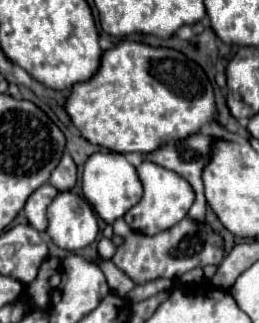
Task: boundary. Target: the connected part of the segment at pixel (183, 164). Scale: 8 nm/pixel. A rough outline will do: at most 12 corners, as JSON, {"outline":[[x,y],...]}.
{"outline":[[193,134],[147,156],[195,190],[189,218],[205,220],[201,174],[215,136]]}

